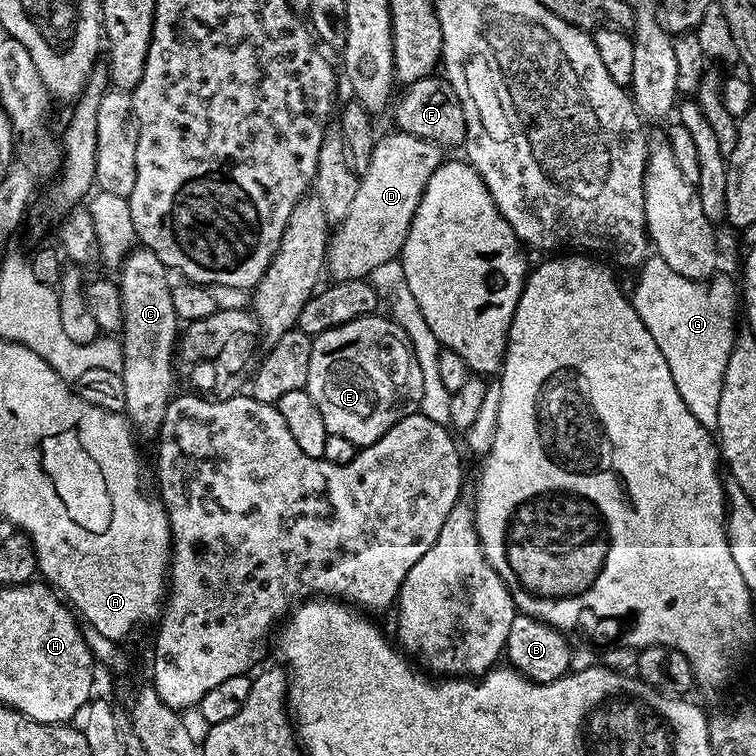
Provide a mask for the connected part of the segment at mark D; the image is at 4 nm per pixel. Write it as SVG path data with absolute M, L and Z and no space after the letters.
M392 130L392 133L390 133L389 136L381 135L379 139L377 139L376 145L374 146L374 154L370 154L370 166L366 166L366 170L360 176L358 194L354 194L354 202L350 205L350 214L346 214L346 218L339 221L339 223L335 225L334 231L331 233L328 242L326 272L327 275L332 275L331 279L333 281L362 280L371 277L374 266L382 266L382 262L390 262L391 260L397 259L397 257L399 257L401 250L404 249L406 234L410 230L414 214L418 210L418 202L426 190L426 184L430 182L430 176L434 174L434 170L438 170L438 166L442 163L442 155L440 156L440 151L442 151L442 148L441 145L437 143L437 141L414 138L410 134L406 134L405 132L401 132L399 130Z

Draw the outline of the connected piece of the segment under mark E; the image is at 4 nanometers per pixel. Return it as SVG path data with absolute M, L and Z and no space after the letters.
M380 315L354 318L354 322L334 326L312 337L306 391L310 398L314 398L314 406L318 406L322 422L326 422L328 435L350 438L350 442L358 446L372 444L402 418L419 413L422 402L422 370L418 366L414 346L402 325L387 315Z

